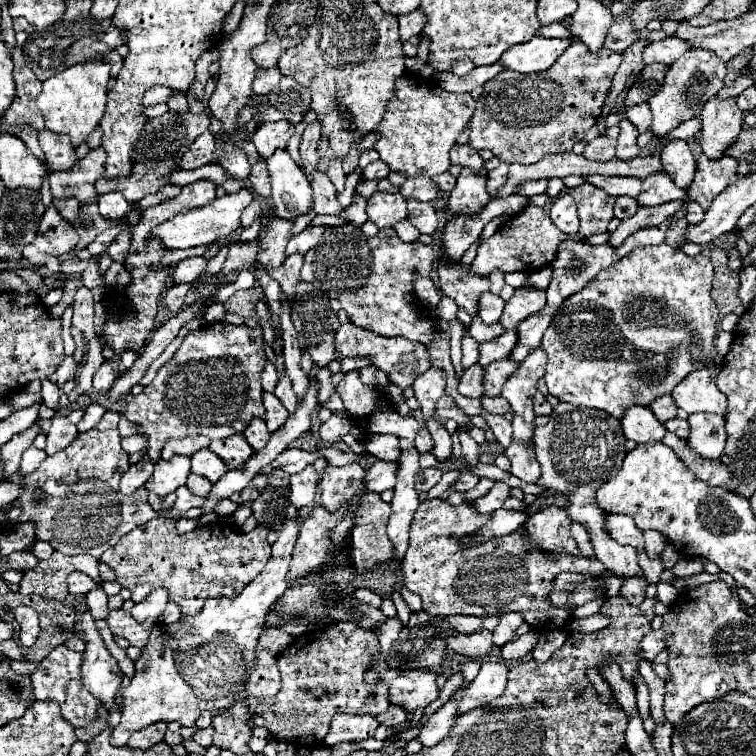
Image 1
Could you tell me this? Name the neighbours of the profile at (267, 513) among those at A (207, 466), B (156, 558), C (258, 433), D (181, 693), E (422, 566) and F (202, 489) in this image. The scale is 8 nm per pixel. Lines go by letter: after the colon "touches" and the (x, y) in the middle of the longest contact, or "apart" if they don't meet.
A: apart
B: touches (264, 527)
C: apart
D: touches (285, 518)
E: apart
F: apart

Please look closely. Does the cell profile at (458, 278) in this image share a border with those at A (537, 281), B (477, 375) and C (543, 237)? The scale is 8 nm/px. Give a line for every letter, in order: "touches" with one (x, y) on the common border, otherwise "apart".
A: apart
B: apart
C: touches (476, 273)

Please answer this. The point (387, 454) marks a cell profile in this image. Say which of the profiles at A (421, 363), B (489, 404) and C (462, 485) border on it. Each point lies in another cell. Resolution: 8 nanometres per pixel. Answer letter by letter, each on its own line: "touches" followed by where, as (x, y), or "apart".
A: apart
B: apart
C: apart

